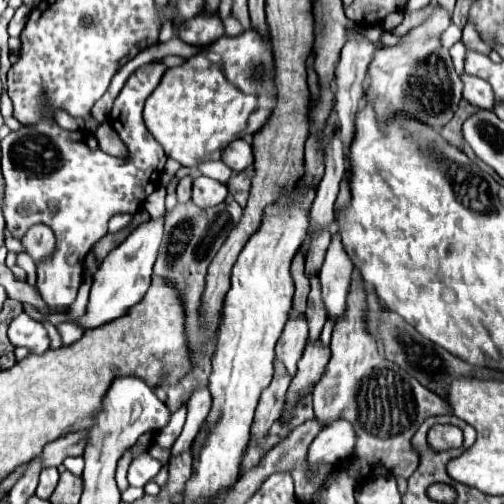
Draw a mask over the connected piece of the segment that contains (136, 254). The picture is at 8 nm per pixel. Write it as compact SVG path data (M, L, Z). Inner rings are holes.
M165 215L158 219L150 219L149 222L141 224L137 230L133 230L125 242L121 242L115 250L109 252L109 256L103 260L99 270L93 276L91 296L87 304L87 312L81 318L69 318L59 316L59 322L71 322L77 324L83 332L91 328L99 328L107 322L113 322L127 314L131 306L135 306L143 294L147 292L147 286L151 284L151 270L157 258L157 250L161 244L161 236L164 234Z

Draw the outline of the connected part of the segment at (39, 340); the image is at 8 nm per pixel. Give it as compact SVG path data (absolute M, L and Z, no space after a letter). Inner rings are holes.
M21 314L9 324L9 340L15 346L29 348L33 354L43 354L49 348L49 336L45 328L37 320L25 320L23 316L25 314Z

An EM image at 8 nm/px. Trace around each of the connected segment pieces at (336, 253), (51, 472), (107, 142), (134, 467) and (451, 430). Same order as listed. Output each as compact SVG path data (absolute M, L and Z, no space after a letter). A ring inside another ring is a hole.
M335 234L333 242L327 250L323 268L319 272L325 312L333 324L337 324L341 320L341 316L345 314L347 294L349 294L349 284L351 284L351 272L353 272L353 262L349 260L349 256L343 250L341 236Z
M45 468L45 470L41 472L41 478L39 478L37 496L39 496L41 500L49 500L51 494L53 494L53 490L55 490L55 486L57 486L57 482L59 482L59 472L57 472L57 468Z
M107 122L99 124L99 128L95 132L95 138L97 138L97 142L99 142L103 152L107 152L111 156L119 156L119 158L127 158L129 156L127 146L121 142L119 134L111 128L111 124L107 124Z
M147 452L135 458L129 466L129 486L145 486L157 472L161 470L161 462L151 458Z
M433 426L427 434L427 440L435 450L447 450L447 448L459 448L463 444L463 432L457 426Z

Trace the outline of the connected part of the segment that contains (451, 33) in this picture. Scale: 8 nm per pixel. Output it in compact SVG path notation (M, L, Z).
M451 24L441 35L441 44L445 48L451 48L456 42L461 40L461 36L462 30L455 24Z

